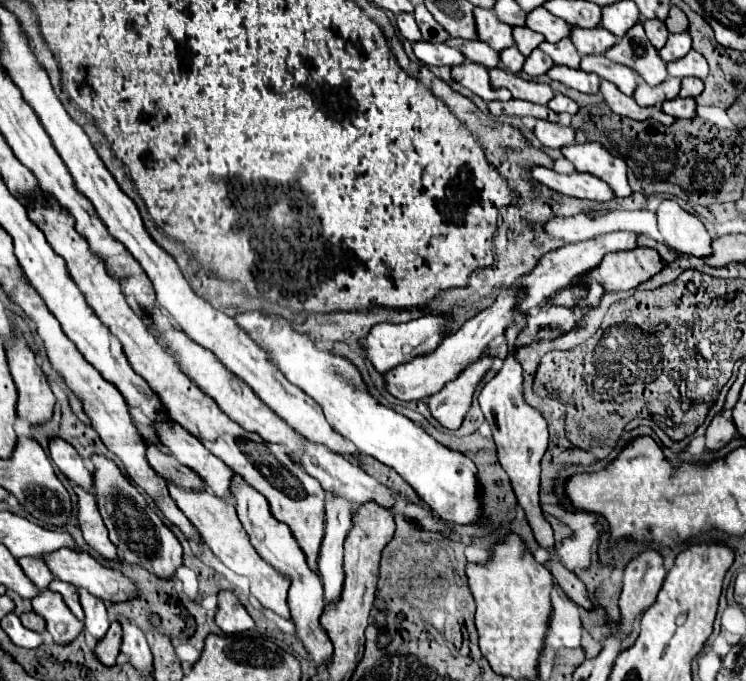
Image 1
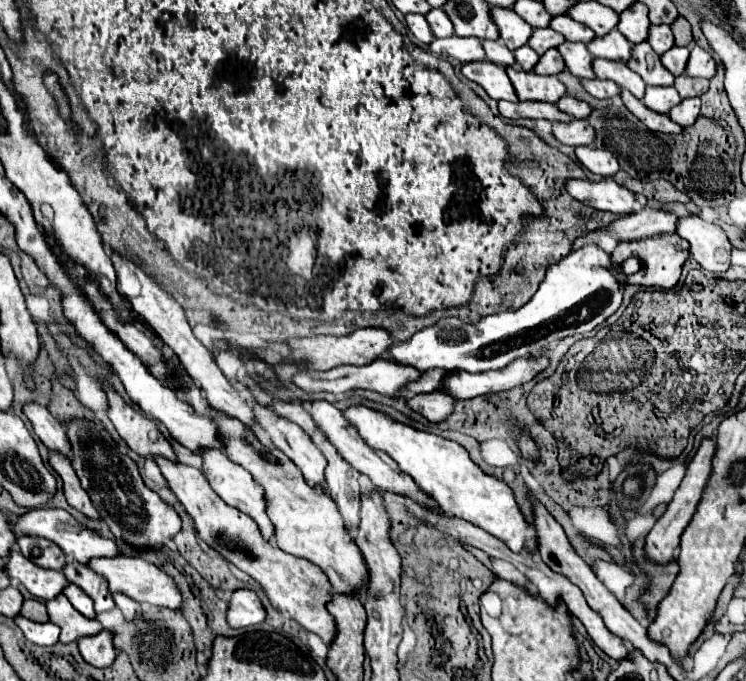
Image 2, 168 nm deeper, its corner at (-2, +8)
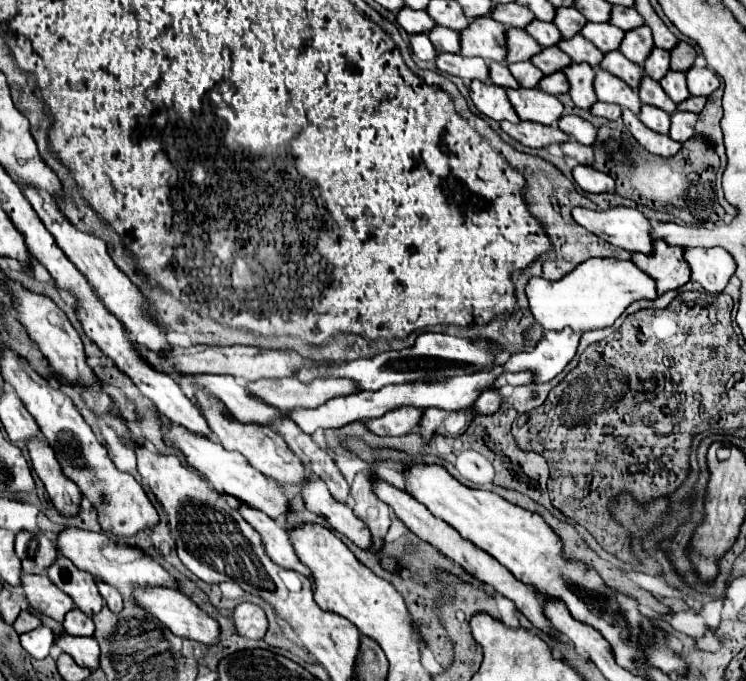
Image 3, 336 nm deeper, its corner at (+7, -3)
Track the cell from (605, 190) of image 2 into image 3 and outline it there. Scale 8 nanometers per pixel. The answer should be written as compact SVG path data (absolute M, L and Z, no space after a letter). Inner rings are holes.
M623 205L595 211L587 207L573 207L571 215L587 231L599 235L619 249L625 249L629 253L641 251L645 255L653 251L653 239L649 237L651 225L637 209Z

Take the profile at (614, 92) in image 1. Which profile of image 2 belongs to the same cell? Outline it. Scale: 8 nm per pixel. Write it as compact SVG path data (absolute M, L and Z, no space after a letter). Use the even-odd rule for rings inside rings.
M622 90L622 100L624 100L624 106L652 132L664 132L664 134L680 134L682 128L678 124L674 124L668 116L664 114L658 114L658 112L652 112L650 108L646 108L642 104L642 100L634 98L630 92Z

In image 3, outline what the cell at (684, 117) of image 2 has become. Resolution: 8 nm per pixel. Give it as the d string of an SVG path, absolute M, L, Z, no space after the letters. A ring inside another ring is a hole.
M675 111L675 113L671 115L669 135L671 135L675 141L679 141L679 143L691 139L691 137L695 135L695 129L693 129L693 127L695 127L695 121L697 121L697 115L695 115L695 113Z

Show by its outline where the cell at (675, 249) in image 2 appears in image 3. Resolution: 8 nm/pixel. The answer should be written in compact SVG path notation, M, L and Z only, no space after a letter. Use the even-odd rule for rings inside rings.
M653 241L653 253L633 253L631 261L645 271L657 285L657 295L663 295L671 289L679 289L689 281L689 265L683 259L681 247L671 247L665 241Z

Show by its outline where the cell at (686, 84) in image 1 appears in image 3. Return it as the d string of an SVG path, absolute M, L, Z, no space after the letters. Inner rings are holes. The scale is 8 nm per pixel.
M687 97L685 101L681 101L679 105L677 105L677 109L679 111L693 111L693 113L699 113L703 107L705 107L705 97Z

